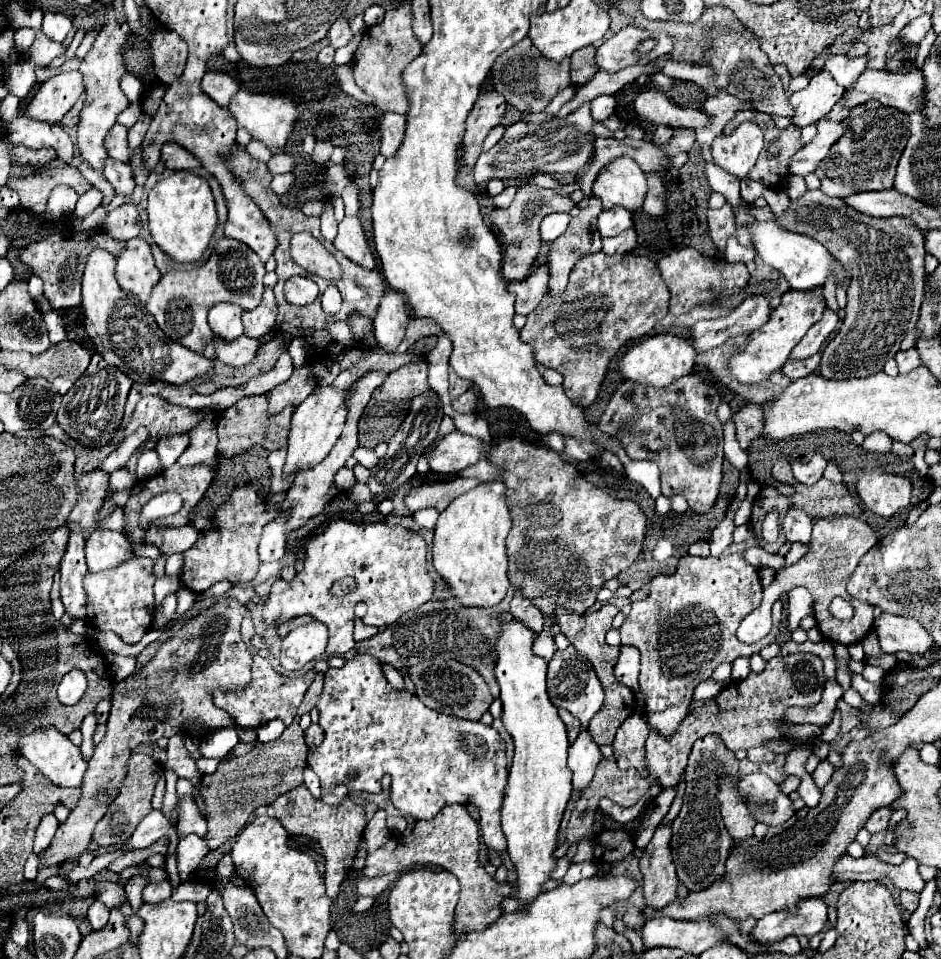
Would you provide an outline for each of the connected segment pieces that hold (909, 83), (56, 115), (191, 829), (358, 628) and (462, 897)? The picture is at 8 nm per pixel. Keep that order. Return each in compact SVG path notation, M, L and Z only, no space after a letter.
M867 69L853 89L845 91L845 99L849 107L865 103L869 99L877 99L883 105L895 107L903 113L921 111L921 95L923 95L923 75L921 71L911 73L889 73L889 71L871 71Z
M79 71L59 73L41 85L41 89L29 101L25 115L35 121L59 123L83 91L83 75Z
M193 799L181 801L181 815L177 819L177 835L185 837L189 833L195 833L199 837L205 837L205 833L207 833L207 821L199 813Z
M359 619L355 621L355 641L369 639L369 637L373 637L377 631L379 631L377 627L369 627L369 625L365 625L365 623L359 621Z
M445 805L433 819L429 819L429 821L417 821L415 827L413 827L413 831L407 837L405 835L399 837L399 845L393 851L391 851L391 841L389 841L387 845L383 845L373 855L367 855L367 863L365 863L363 873L367 877L375 877L379 871L383 871L383 873L399 873L405 867L427 865L427 863L441 866L443 869L451 871L459 879L459 907L455 909L455 923L453 923L453 929L457 931L457 937L461 937L465 933L471 933L471 931L483 931L489 923L493 923L501 915L501 901L507 899L507 897L511 897L511 893L513 893L513 887L507 881L505 883L495 881L495 877L491 877L481 867L481 863L479 863L479 829L477 829L477 823L467 813L465 805Z

